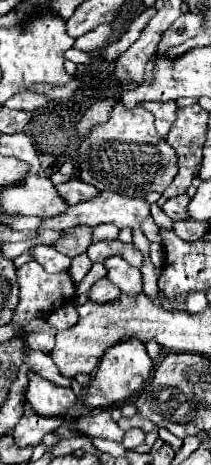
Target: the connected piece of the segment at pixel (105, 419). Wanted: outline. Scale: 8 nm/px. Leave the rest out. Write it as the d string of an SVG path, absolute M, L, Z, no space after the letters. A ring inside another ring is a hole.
M104 410L96 416L80 416L78 418L78 430L84 432L86 436L100 436L100 438L108 438L108 440L116 440L122 442L124 432L118 428L118 424L110 418L110 412Z

